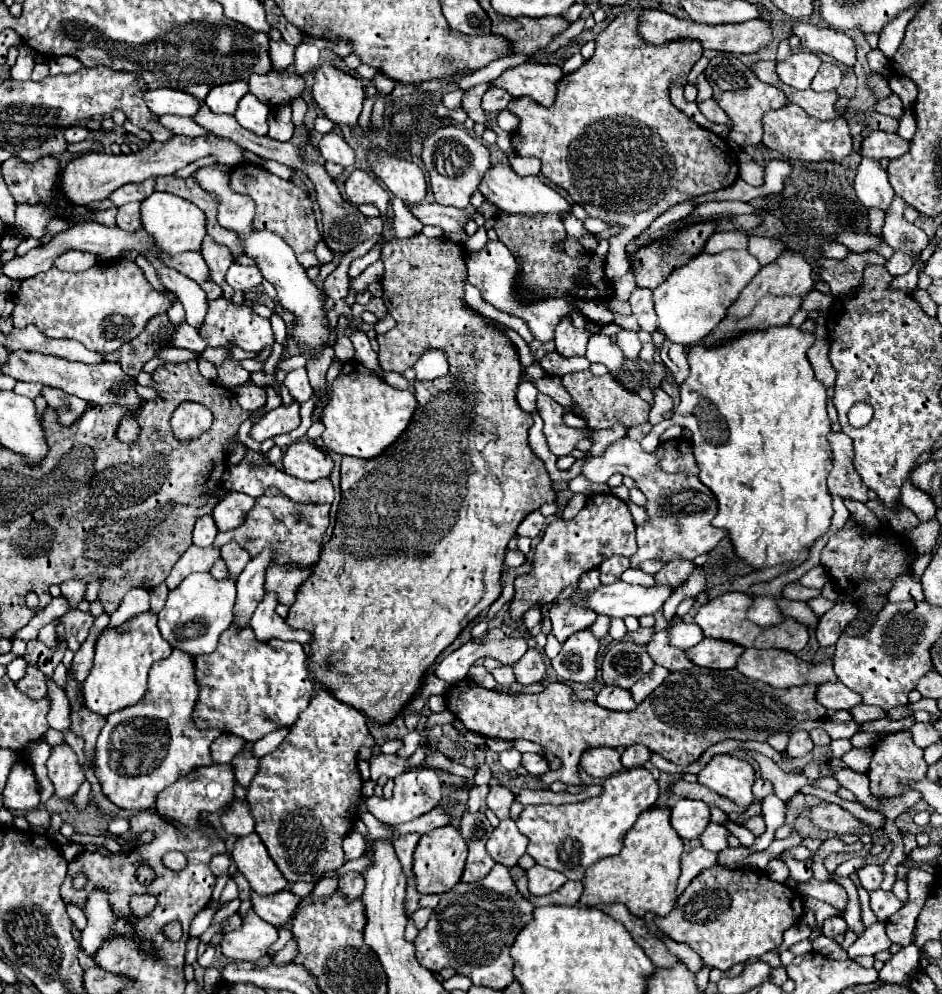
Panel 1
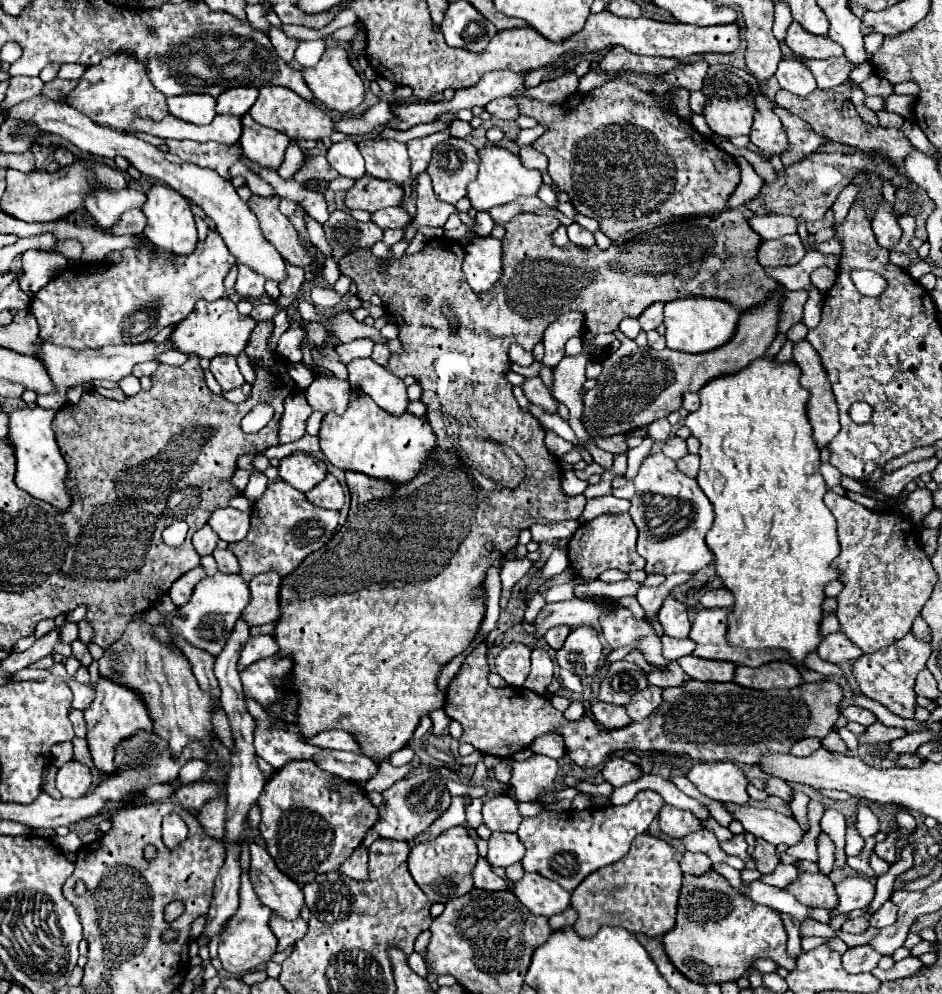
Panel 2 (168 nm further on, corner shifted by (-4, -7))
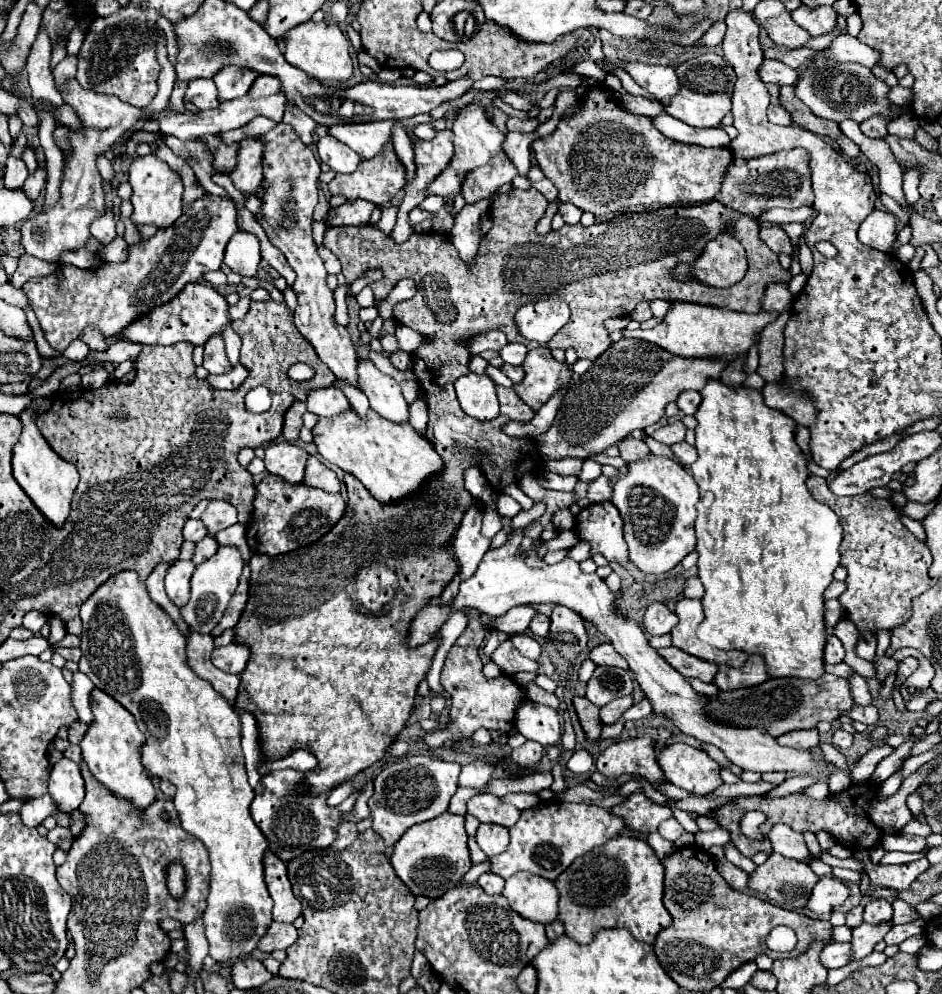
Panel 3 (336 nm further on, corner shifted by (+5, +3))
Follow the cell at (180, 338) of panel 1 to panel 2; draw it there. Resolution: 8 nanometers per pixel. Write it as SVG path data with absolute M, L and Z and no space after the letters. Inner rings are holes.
M148 339L148 343L136 343L136 345L108 345L108 347L100 347L100 349L86 349L86 351L76 351L76 349L64 349L64 347L56 347L50 345L46 341L40 343L40 361L44 363L44 367L48 369L52 381L56 383L58 391L56 393L48 393L48 395L38 395L38 407L44 409L60 409L66 405L66 391L84 383L84 381L120 381L126 375L132 373L136 363L144 363L144 361L152 361L156 359L160 353L172 351L176 349L172 343L164 341L164 343L156 343L152 339Z

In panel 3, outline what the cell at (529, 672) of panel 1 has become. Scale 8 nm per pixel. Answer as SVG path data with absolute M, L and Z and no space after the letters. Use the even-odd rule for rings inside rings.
M521 633L521 635L511 635L511 641L513 641L513 645L525 655L525 657L529 657L529 659L539 659L539 655L541 655L541 647L539 647L539 643L531 637L531 635L527 635L527 633Z

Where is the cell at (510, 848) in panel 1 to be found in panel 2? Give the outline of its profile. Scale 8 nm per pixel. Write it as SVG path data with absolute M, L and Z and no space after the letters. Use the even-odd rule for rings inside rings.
M492 833L488 845L488 861L492 867L508 867L524 857L524 845L516 833Z

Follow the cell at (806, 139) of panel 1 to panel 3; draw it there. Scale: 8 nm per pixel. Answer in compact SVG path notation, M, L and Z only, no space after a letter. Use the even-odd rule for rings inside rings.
M769 105L769 109L767 109L767 117L769 117L769 121L771 123L775 123L775 125L791 125L793 121L791 121L791 115L787 113L787 109L783 107L783 105Z

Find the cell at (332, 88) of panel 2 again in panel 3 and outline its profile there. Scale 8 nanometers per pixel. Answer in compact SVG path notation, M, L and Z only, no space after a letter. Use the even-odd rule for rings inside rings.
M307 21L307 23L301 23L301 25L293 27L291 31L287 31L287 35L285 35L285 59L293 67L303 69L307 75L319 79L325 85L345 81L353 73L353 65L351 65L351 57L349 57L349 39L339 29L337 23Z

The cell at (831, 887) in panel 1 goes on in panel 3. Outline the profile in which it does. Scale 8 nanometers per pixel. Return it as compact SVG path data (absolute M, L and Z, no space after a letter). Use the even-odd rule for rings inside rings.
M773 853L763 865L759 865L751 875L747 887L753 893L765 895L769 901L785 909L799 909L811 897L813 885L819 877L811 871L807 863L785 859Z

